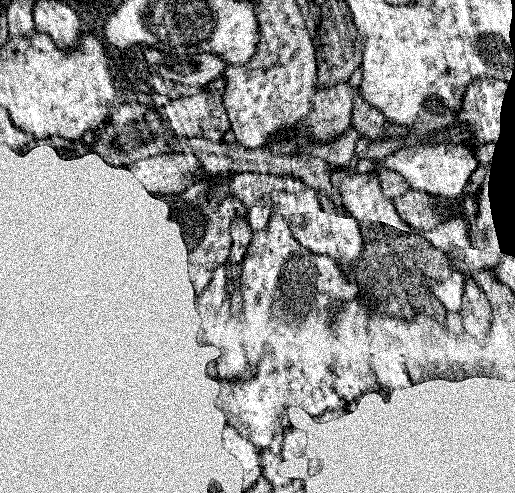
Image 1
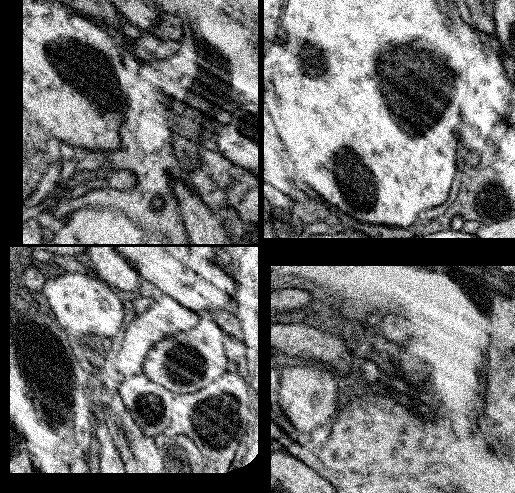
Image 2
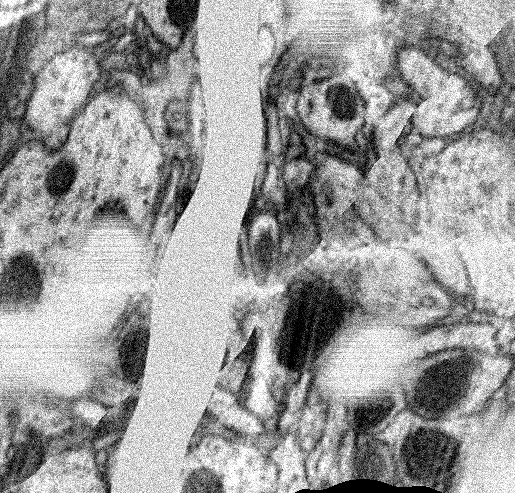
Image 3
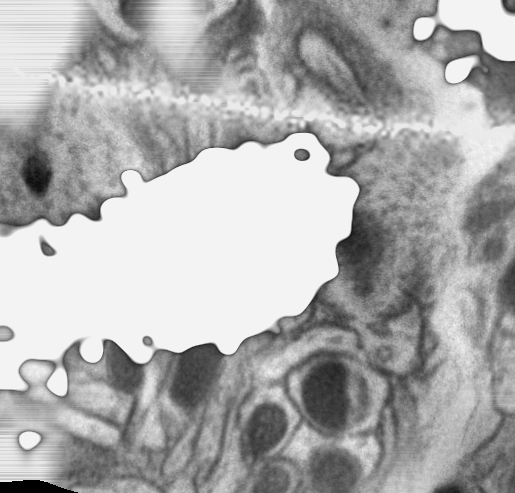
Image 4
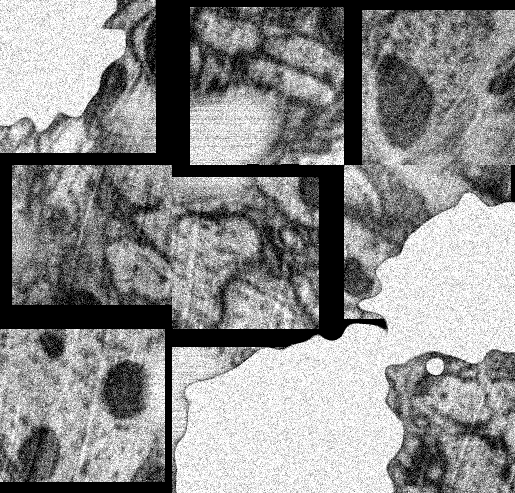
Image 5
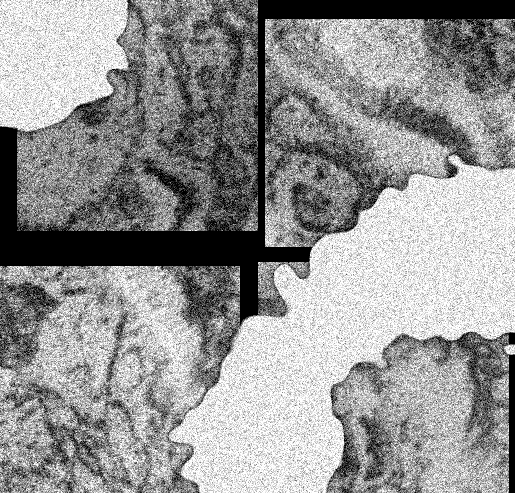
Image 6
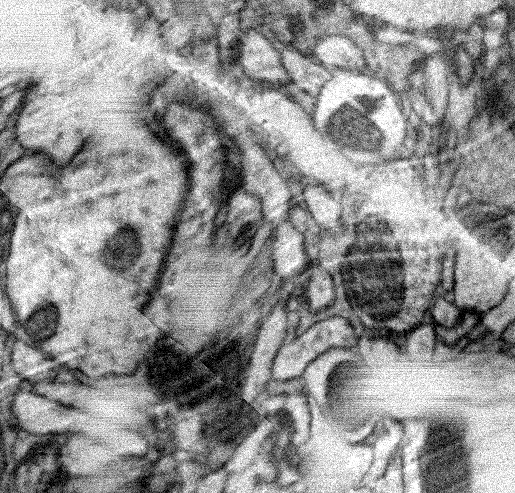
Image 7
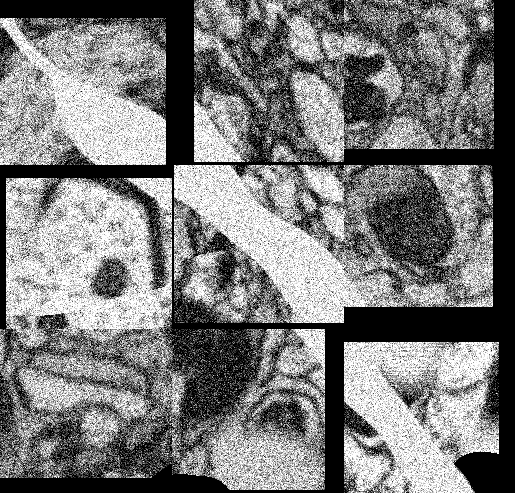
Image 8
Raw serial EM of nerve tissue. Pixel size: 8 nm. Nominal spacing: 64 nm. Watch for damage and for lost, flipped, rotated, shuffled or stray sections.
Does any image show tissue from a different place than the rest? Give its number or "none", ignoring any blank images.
1

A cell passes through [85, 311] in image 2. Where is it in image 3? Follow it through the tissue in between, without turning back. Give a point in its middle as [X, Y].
[399, 291]

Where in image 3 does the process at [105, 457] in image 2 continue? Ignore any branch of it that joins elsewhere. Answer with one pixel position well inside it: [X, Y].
[311, 422]

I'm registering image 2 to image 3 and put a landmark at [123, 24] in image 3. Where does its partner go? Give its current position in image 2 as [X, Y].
[53, 168]

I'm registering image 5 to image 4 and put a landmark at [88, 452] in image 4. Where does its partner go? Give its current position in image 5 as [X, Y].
[301, 112]

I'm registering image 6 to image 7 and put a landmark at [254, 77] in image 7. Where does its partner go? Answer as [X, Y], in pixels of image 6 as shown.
[169, 449]

